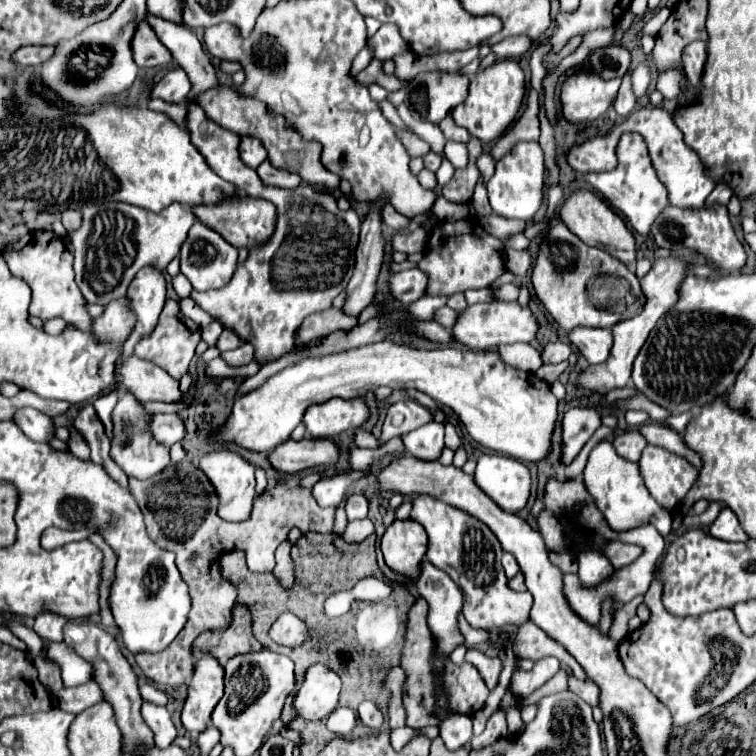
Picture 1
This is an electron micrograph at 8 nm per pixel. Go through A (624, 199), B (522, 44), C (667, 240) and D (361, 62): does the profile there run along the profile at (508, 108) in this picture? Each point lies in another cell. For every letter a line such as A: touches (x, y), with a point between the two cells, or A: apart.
A: apart
B: touches (507, 58)
C: apart
D: apart

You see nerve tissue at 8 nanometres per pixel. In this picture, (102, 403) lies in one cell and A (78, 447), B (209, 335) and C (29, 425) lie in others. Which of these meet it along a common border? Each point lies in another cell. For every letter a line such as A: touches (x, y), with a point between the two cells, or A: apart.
A: apart
B: apart
C: apart

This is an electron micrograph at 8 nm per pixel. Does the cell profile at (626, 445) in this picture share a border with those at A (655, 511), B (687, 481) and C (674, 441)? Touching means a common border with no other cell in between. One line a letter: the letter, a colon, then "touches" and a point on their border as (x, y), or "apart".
A: touches (621, 455)
B: touches (642, 452)
C: touches (644, 435)

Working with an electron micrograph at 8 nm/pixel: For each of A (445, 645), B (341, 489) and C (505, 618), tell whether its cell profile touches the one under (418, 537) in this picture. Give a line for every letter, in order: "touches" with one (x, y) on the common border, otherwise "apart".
A: touches (419, 569)
B: apart
C: touches (425, 532)

